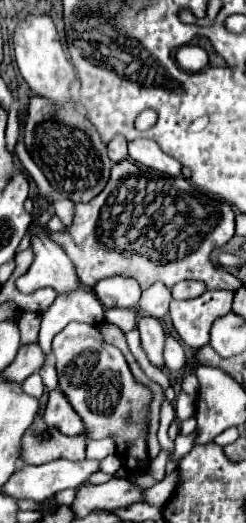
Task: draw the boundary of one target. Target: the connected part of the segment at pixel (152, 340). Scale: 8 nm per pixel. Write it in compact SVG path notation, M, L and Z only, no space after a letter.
M141 316L137 322L137 330L141 334L143 350L147 352L147 358L151 364L163 368L163 344L165 344L165 330L157 318Z

